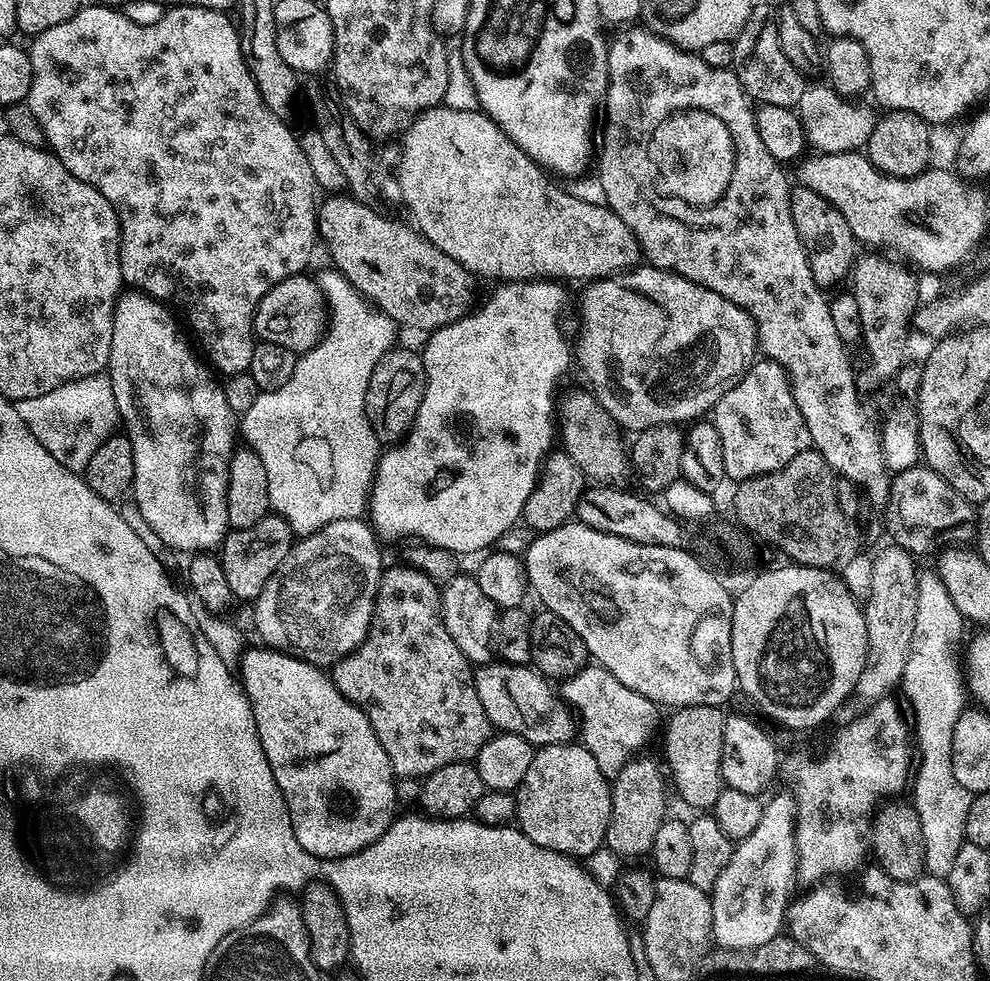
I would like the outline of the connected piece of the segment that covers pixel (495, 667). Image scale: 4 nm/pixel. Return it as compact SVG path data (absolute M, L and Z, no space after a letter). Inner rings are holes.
M489 662L479 665L472 677L478 702L482 702L482 710L486 710L493 729L518 734L534 746L570 744L577 739L578 720L573 709L548 677L535 668L528 664Z

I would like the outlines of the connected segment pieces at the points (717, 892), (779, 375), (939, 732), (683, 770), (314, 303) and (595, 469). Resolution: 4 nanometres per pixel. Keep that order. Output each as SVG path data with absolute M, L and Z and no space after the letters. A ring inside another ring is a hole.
M782 791L773 798L772 801L767 801L762 810L762 818L758 821L758 827L754 829L745 840L739 841L733 847L732 857L730 862L726 862L726 866L722 870L722 874L718 874L718 882L712 888L710 899L713 908L713 926L712 926L712 940L715 941L719 947L733 948L734 950L746 950L754 946L762 946L762 942L770 942L770 938L781 935L782 929L786 924L786 913L790 903L790 895L788 896L792 884L794 885L795 872L796 872L796 814L795 805L792 803L791 797Z
M767 358L757 359L736 385L722 394L710 420L722 438L722 466L725 477L732 482L782 470L790 458L809 451L812 442L784 367Z
M921 571L916 582L916 613L914 614L914 634L910 638L910 648L906 658L906 670L902 681L904 696L912 707L911 719L914 721L914 744L918 749L918 763L914 768L914 783L911 785L911 803L916 809L916 816L920 819L922 842L924 843L924 867L927 875L946 878L950 874L950 866L958 854L958 846L966 843L964 831L966 830L966 814L970 808L973 793L967 792L958 778L954 778L952 765L952 731L954 722L958 722L960 715L966 707L966 688L956 677L956 664L952 661L952 639L966 626L966 621L961 616L958 606L954 606L950 594L942 586L939 576L935 571Z
M690 706L689 708L678 708L671 713L672 716L667 717L666 723L662 728L662 736L664 732L664 756L668 759L668 768L672 771L672 778L670 780L676 783L676 792L689 804L690 807L696 808L692 810L710 810L714 806L714 802L718 802L718 794L721 788L725 787L724 779L722 778L722 726L724 725L725 713L720 708L711 708L710 706Z
M308 274L291 276L278 282L258 302L252 327L260 340L274 342L274 346L286 346L286 350L297 354L309 352L324 336L330 313L324 303L319 283Z
M591 391L572 392L558 404L558 444L582 470L589 481L616 486L630 472L630 452L616 419L596 401Z

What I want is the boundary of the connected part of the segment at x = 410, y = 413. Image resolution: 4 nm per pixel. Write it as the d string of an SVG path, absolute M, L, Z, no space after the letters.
M393 346L385 352L374 366L366 386L366 418L370 418L376 439L384 446L391 446L407 435L418 414L418 406L422 406L426 386L423 355L400 347Z

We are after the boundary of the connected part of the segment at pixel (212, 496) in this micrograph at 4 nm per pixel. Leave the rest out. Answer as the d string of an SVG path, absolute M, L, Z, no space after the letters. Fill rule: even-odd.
M121 291L116 298L114 338L110 338L106 375L112 382L123 431L134 450L130 496L136 499L141 518L166 547L187 554L208 554L219 549L230 531L226 490L235 440L238 440L238 420L230 406L226 406L221 381L216 381L213 369L192 353L187 338L180 333L175 318L167 310L161 301L145 292Z

